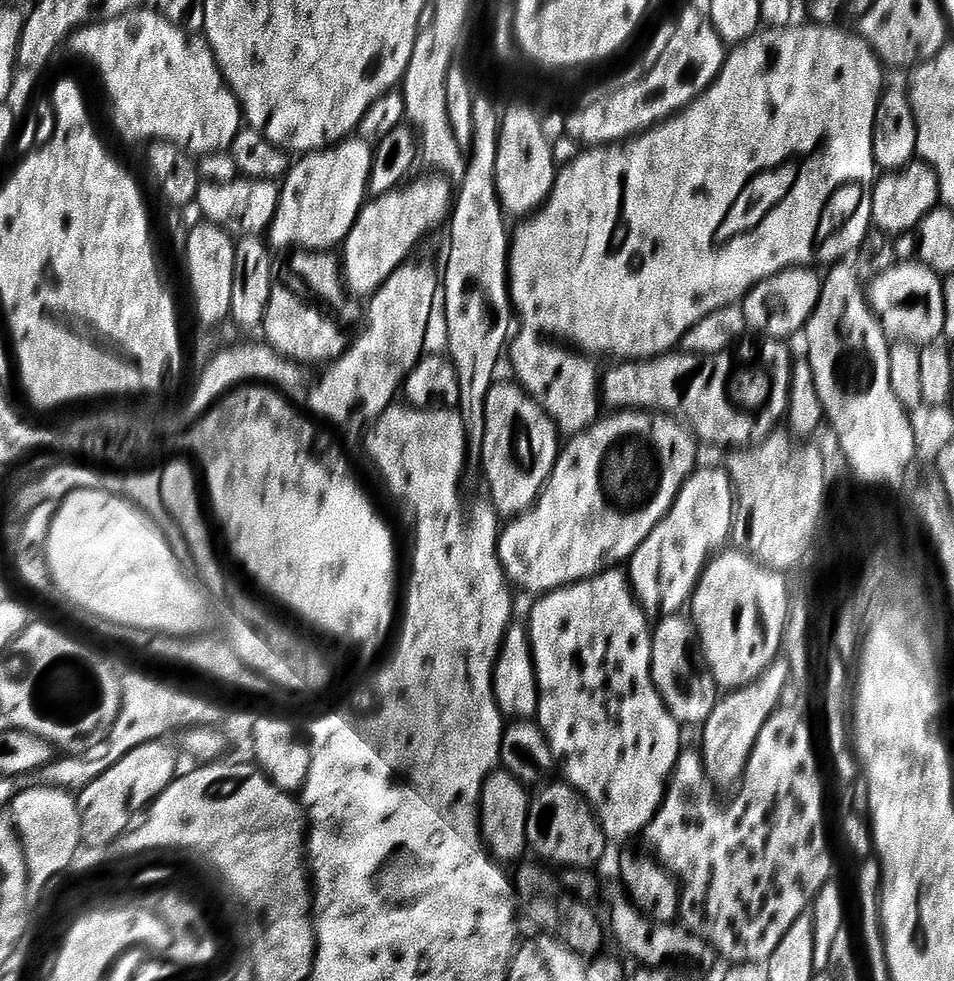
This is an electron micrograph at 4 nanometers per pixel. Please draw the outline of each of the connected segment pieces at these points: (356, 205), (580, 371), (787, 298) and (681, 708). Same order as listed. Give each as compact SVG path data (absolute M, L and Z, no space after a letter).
M349 138L320 152L301 155L283 177L278 210L272 219L270 244L273 249L323 252L343 245L358 214L369 199L368 179L372 169L373 145Z
M535 330L520 331L511 337L510 347L506 352L507 359L512 359L512 372L516 375L515 383L544 407L549 418L556 423L557 429L565 437L571 438L585 432L602 416L602 411L600 412L600 408L602 409L602 372L596 369L597 361L555 339L545 338Z
M811 267L787 268L784 272L766 278L754 286L742 301L744 317L749 329L770 340L787 341L795 332L803 333L814 314L820 298L821 273L811 272Z
M684 614L663 617L655 625L652 634L652 677L665 706L682 726L703 726L722 698L721 689L708 668L708 659L700 646L696 626Z

